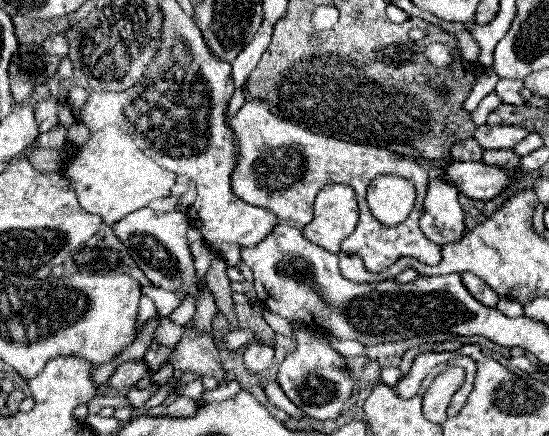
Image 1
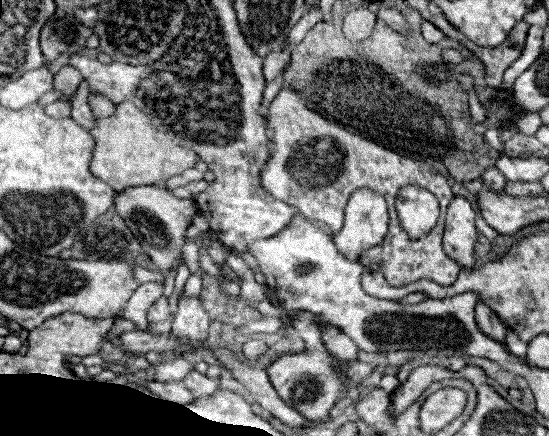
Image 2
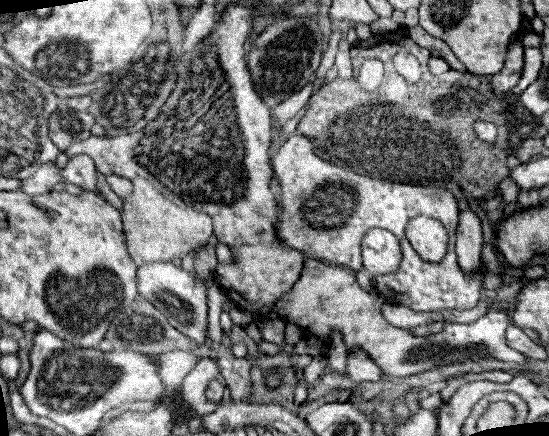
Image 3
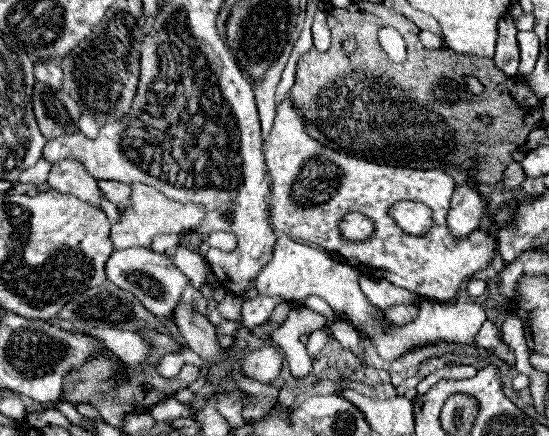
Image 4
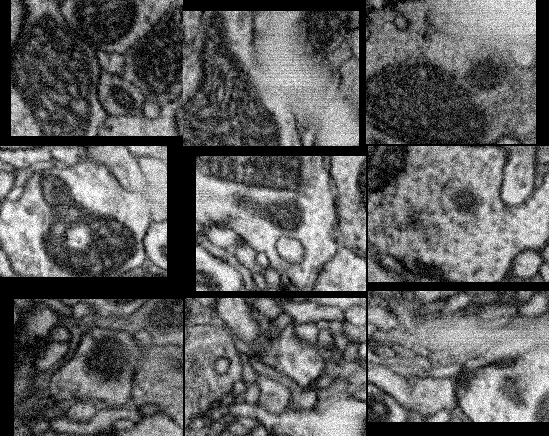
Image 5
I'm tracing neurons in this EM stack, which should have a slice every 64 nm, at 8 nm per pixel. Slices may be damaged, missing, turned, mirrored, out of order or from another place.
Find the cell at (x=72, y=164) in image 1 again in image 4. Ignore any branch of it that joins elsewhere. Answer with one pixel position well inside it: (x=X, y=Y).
(x=147, y=217)

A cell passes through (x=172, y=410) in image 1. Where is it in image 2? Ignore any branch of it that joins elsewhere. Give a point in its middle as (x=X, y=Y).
(x=171, y=392)

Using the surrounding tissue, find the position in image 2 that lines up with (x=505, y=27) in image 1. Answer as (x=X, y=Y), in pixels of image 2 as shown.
(x=528, y=62)

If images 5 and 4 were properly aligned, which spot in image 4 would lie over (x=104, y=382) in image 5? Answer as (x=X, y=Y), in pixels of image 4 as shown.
(x=30, y=376)

